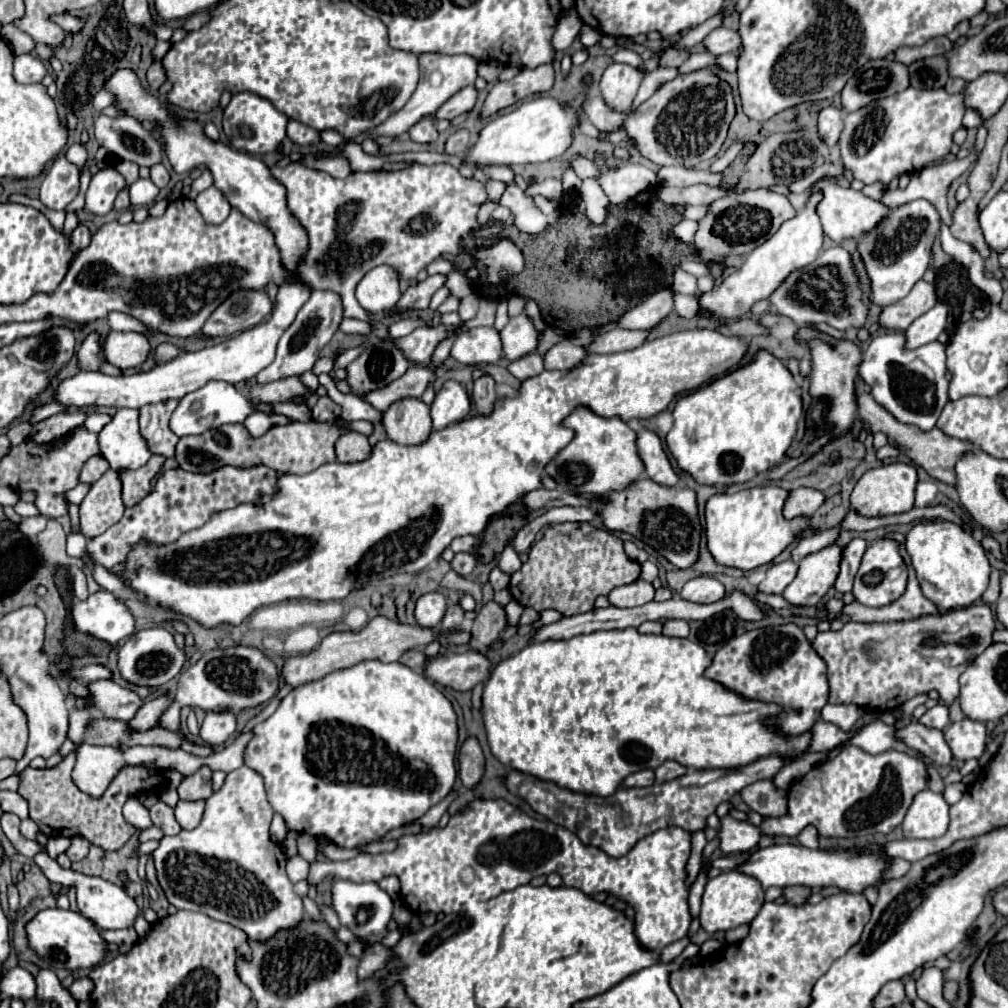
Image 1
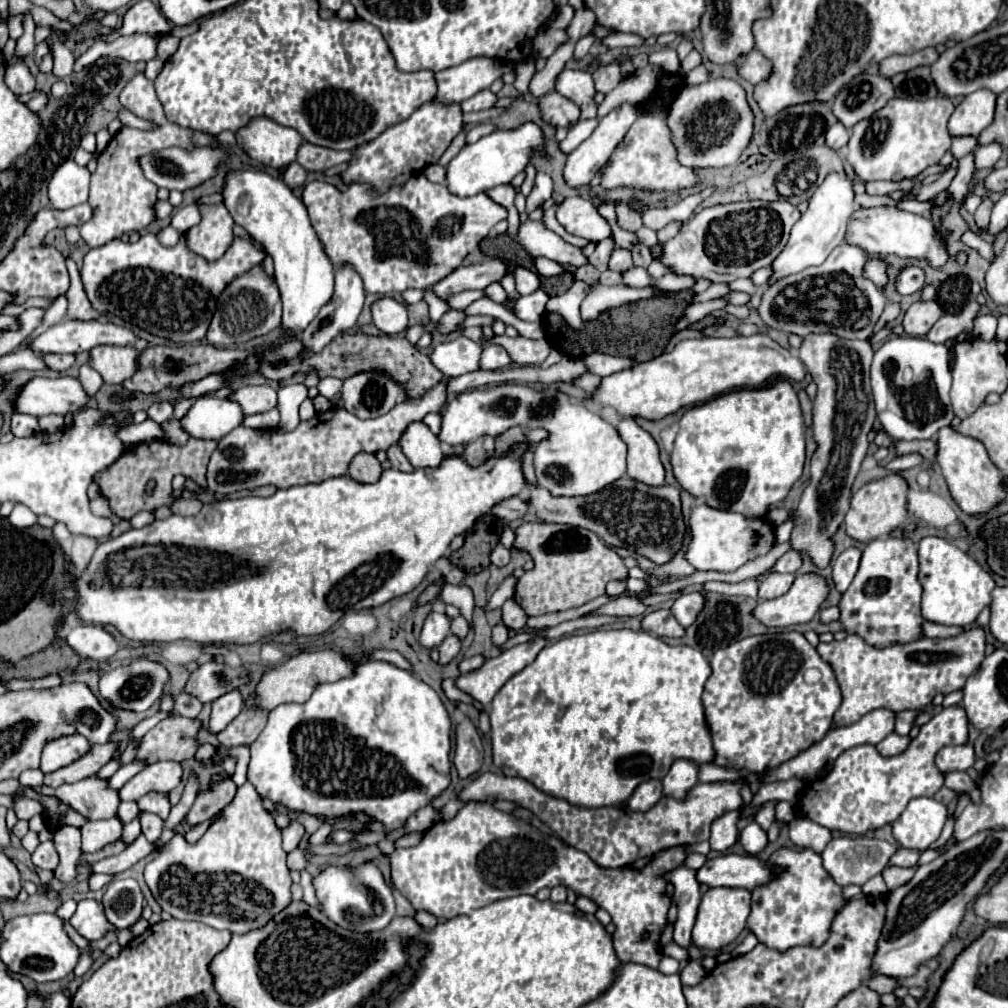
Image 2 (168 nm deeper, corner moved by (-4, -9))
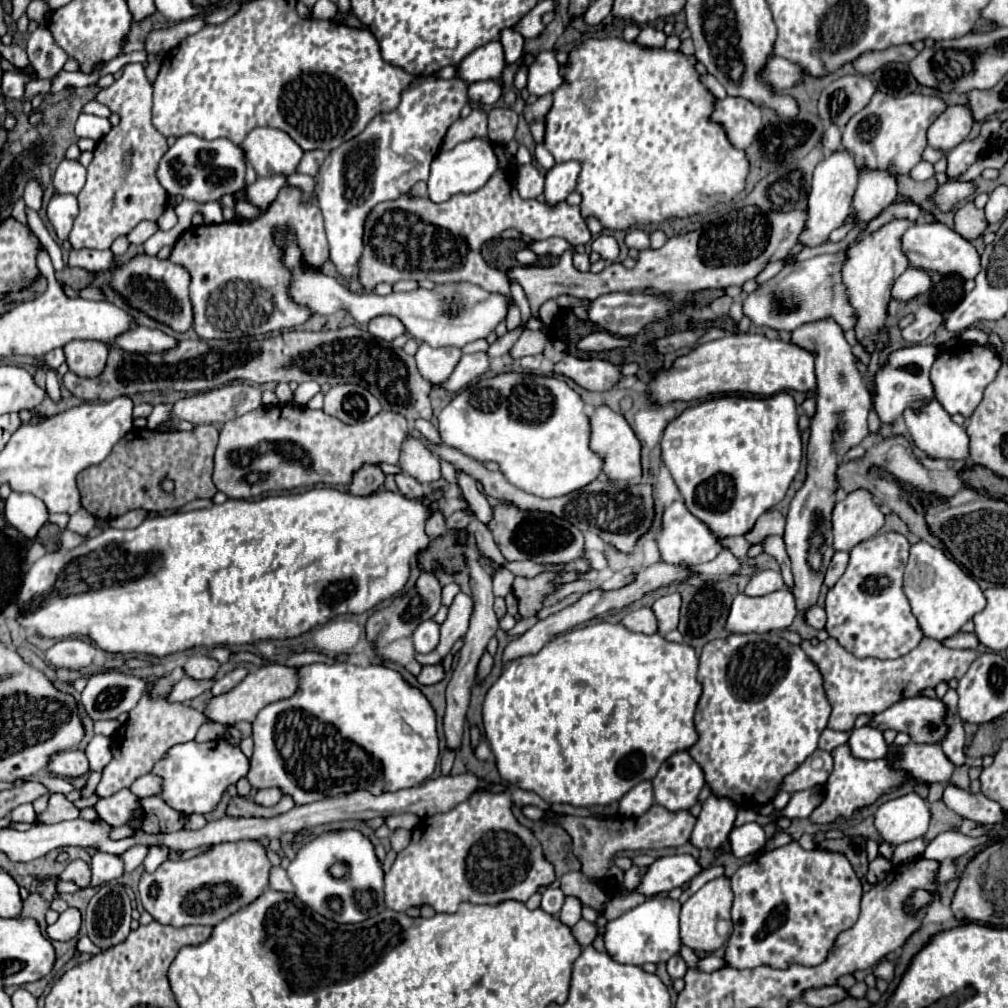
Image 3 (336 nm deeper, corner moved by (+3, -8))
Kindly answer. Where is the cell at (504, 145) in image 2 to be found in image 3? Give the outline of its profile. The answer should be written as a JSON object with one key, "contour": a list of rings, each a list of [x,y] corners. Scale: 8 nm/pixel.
{"contour":[[[478,138],[462,142],[452,150],[446,150],[446,152],[442,150],[430,166],[430,178],[426,182],[428,184],[428,198],[432,202],[440,204],[458,192],[476,192],[478,188],[482,188],[490,180],[496,166],[498,166],[498,160],[496,160],[492,146],[484,140],[478,140]]]}

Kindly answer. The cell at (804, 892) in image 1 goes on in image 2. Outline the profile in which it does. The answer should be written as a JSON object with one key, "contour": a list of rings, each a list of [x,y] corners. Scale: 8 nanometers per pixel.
{"contour":[[[779,849],[769,857],[769,863],[785,867],[787,871],[775,877],[769,885],[751,891],[749,931],[753,931],[761,943],[777,951],[809,943],[821,945],[829,935],[835,913],[845,905],[841,887],[829,877],[821,865],[821,857],[811,849]]]}

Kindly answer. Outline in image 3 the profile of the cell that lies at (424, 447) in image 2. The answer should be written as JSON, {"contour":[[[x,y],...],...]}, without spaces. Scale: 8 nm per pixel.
{"contour":[[[406,438],[400,454],[400,468],[404,474],[416,478],[420,484],[436,482],[440,474],[440,460],[416,438]]]}

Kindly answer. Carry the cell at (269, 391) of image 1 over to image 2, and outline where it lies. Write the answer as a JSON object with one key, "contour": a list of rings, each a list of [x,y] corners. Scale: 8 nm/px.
{"contour":[[[245,385],[237,389],[231,399],[241,403],[241,409],[245,415],[265,413],[273,407],[277,407],[277,391],[269,385]]]}

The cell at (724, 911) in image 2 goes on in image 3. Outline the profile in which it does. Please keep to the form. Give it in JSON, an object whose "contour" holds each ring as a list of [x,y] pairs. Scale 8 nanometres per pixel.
{"contour":[[[726,876],[714,878],[708,884],[704,884],[682,906],[682,914],[680,914],[682,944],[692,948],[694,952],[712,952],[712,950],[718,950],[720,946],[724,946],[726,938],[716,934],[716,922],[718,920],[730,920],[730,906],[732,906],[732,890],[730,890],[730,880]]]}

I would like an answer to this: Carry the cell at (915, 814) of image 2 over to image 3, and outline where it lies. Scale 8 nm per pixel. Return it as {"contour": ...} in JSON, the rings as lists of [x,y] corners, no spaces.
{"contour":[[[916,792],[888,800],[878,806],[874,826],[888,844],[902,844],[920,838],[928,830],[930,808]]]}

